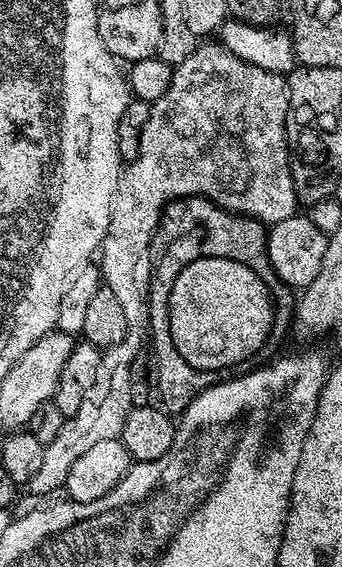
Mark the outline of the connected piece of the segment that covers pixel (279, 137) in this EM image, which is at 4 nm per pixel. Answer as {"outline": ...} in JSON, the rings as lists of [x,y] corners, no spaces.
{"outline":[[[212,43],[201,44],[190,55],[190,59],[186,59],[181,65],[173,68],[170,87],[166,87],[166,95],[162,95],[162,99],[151,102],[152,110],[150,111],[150,119],[146,119],[146,127],[142,127],[138,155],[123,166],[120,178],[118,179],[118,191],[114,191],[114,203],[110,211],[110,227],[106,231],[104,242],[101,243],[98,250],[98,264],[103,284],[110,291],[114,291],[114,296],[118,298],[118,303],[122,303],[122,312],[126,315],[126,335],[122,339],[122,343],[103,350],[96,386],[90,390],[86,399],[82,399],[82,407],[78,407],[78,412],[62,423],[62,431],[58,431],[58,435],[54,435],[52,442],[45,445],[42,464],[38,467],[34,479],[28,481],[26,486],[27,492],[47,495],[47,493],[54,492],[55,489],[57,491],[63,490],[66,483],[66,475],[70,475],[70,467],[74,467],[74,462],[84,452],[90,451],[90,447],[94,447],[97,443],[102,443],[102,439],[119,438],[122,427],[128,418],[128,413],[134,407],[134,400],[132,401],[132,373],[128,368],[131,367],[132,360],[139,355],[140,348],[143,345],[145,348],[146,338],[150,333],[148,327],[148,288],[152,282],[152,271],[154,268],[152,256],[150,255],[150,247],[152,246],[152,236],[160,222],[160,215],[164,212],[164,206],[169,201],[176,200],[177,197],[206,197],[215,205],[219,205],[221,209],[227,209],[230,213],[241,213],[244,217],[253,217],[255,221],[262,221],[268,227],[282,223],[282,219],[290,219],[297,216],[298,202],[296,192],[294,191],[292,163],[288,151],[288,136],[286,135],[286,115],[288,114],[287,76],[282,73],[275,73],[274,71],[266,71],[262,67],[256,67],[254,63],[246,63],[246,59],[238,59],[238,55],[234,55],[229,49],[224,48],[219,43],[208,44]]]}

